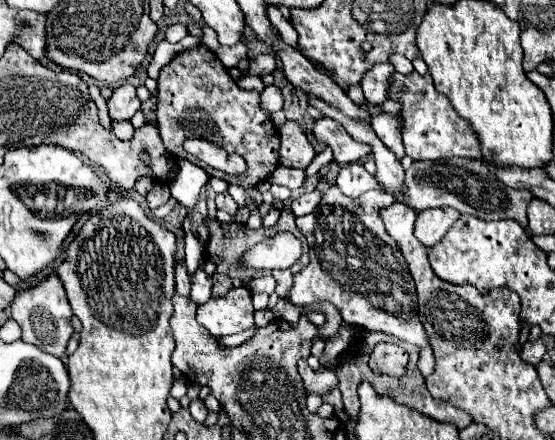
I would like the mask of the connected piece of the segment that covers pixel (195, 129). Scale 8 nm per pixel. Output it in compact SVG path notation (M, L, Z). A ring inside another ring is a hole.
M195 46L185 52L175 54L175 58L161 68L157 86L157 128L161 134L161 140L167 150L171 150L173 156L191 160L193 164L207 168L209 176L223 178L225 182L239 184L243 188L255 186L263 182L277 166L277 150L279 150L279 134L271 122L271 114L263 112L259 108L259 92L257 90L243 90L235 84L235 80L229 78L229 72L223 64L219 64L219 58L205 48ZM185 138L205 138L211 142L221 144L227 152L239 154L247 170L239 176L225 174L221 170L215 170L207 164L201 164L199 158L187 154L183 150Z

